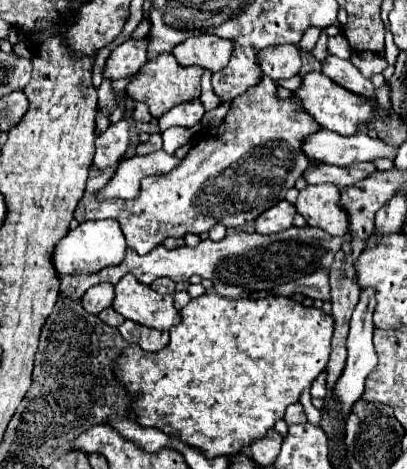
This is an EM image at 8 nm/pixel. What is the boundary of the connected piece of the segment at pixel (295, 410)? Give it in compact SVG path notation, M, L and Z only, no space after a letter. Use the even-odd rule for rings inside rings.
M299 403L295 405L289 405L287 407L287 413L285 413L285 421L291 425L291 423L305 423L305 413L303 413L303 407Z

